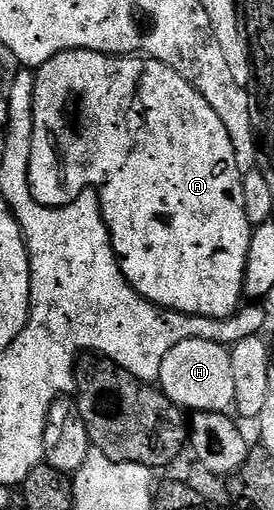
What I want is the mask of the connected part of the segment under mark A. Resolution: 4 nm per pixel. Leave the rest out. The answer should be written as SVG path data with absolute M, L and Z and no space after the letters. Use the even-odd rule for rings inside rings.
M74 49L59 53L53 59L46 61L44 65L38 66L33 95L33 143L29 167L31 194L43 205L54 206L55 196L66 195L67 181L75 188L75 191L97 189L99 203L103 207L103 218L107 224L107 230L111 232L111 242L115 248L115 254L119 257L119 266L125 279L146 301L153 302L160 309L183 313L186 317L208 317L218 321L236 316L240 308L239 300L243 301L245 297L243 277L246 274L253 230L249 217L246 215L243 180L244 173L239 170L237 155L233 151L233 139L229 139L229 131L225 131L225 123L217 119L217 111L213 111L213 107L205 103L203 96L165 63L153 61L142 55L113 57L110 53Z

